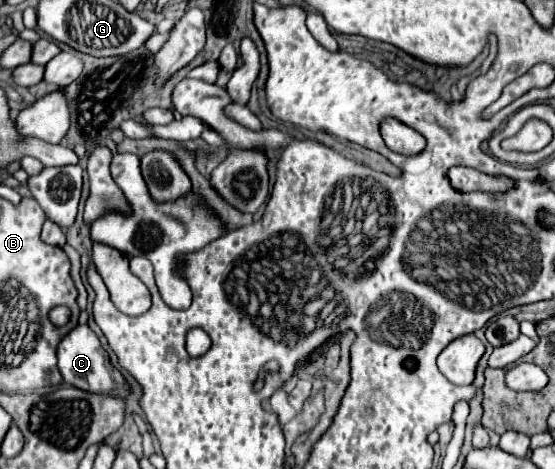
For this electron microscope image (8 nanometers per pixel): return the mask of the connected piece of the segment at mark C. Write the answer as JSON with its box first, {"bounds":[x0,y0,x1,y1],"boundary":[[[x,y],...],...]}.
{"bounds":[57,325,127,395],"boundary":[[[77,325],[61,343],[57,349],[59,357],[59,371],[63,375],[63,381],[67,385],[73,385],[83,391],[91,393],[105,393],[105,395],[123,395],[127,391],[125,379],[115,367],[109,363],[107,353],[101,349],[101,343],[97,335],[89,329],[89,325]]]}

